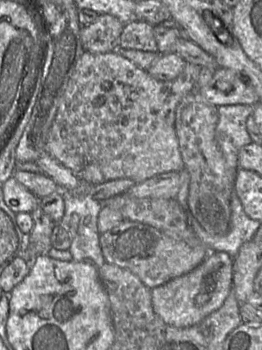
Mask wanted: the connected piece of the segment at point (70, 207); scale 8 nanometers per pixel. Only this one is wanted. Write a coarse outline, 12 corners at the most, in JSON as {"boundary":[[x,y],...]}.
{"boundary":[[63,191],[58,223],[75,262],[106,263],[100,247],[101,202]]}

